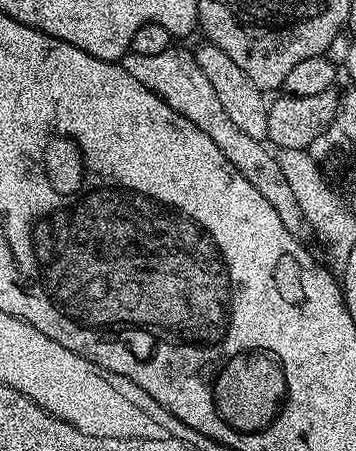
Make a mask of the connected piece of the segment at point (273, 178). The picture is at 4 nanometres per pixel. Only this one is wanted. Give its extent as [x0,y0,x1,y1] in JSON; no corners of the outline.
[122,45,313,241]

